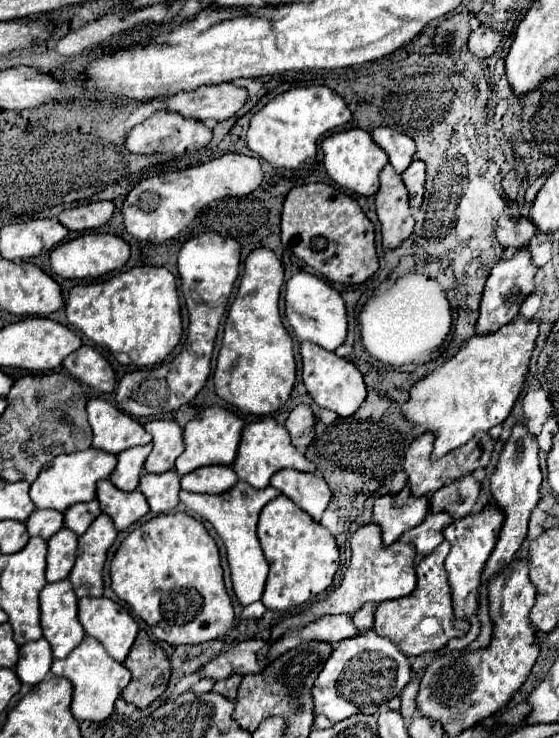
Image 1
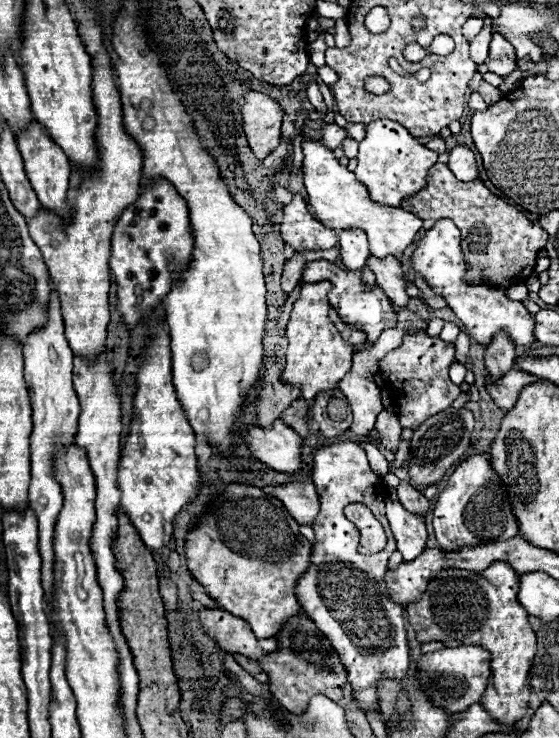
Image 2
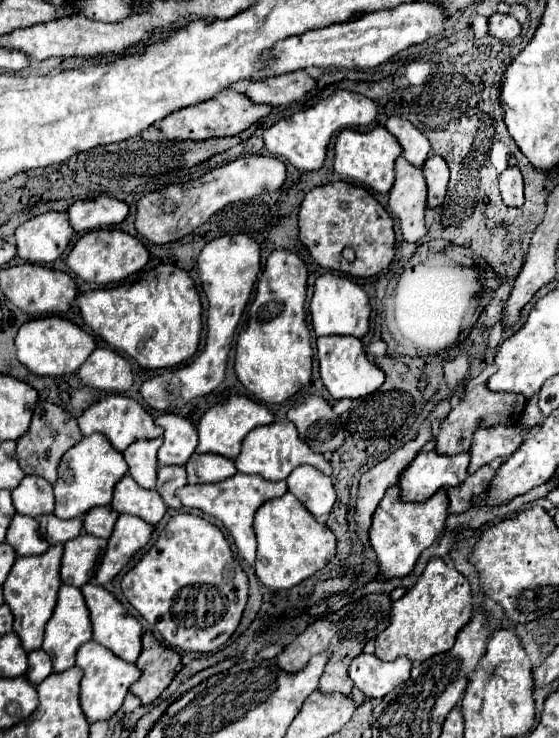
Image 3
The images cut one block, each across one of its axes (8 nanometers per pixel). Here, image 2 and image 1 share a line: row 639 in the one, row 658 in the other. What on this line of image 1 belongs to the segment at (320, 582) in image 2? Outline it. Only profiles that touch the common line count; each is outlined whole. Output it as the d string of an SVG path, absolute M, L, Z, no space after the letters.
M374 630L362 632L354 638L340 640L322 672L312 686L314 714L324 714L332 722L346 720L352 714L378 714L384 700L392 700L412 680L412 668L400 648Z

